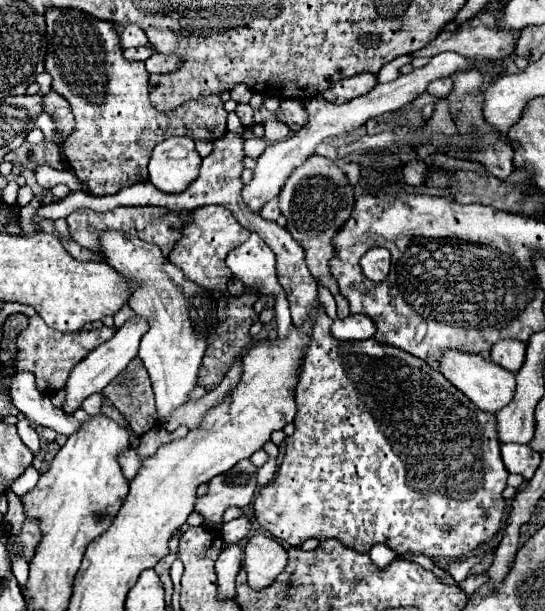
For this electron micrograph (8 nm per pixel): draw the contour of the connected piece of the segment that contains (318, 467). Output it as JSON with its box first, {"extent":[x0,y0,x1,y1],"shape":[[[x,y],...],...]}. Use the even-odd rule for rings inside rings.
{"extent":[35,132,509,560],"shape":[[[225,132],[225,136],[213,142],[211,154],[201,162],[197,180],[185,192],[165,194],[151,182],[123,188],[113,196],[89,196],[77,190],[63,200],[41,206],[35,220],[67,218],[77,210],[109,212],[119,206],[165,206],[171,210],[195,210],[209,204],[227,206],[245,228],[261,234],[265,244],[277,254],[277,276],[287,292],[293,324],[297,328],[303,328],[305,322],[313,324],[295,396],[295,434],[287,438],[287,452],[277,476],[261,488],[253,502],[259,526],[291,546],[301,546],[307,538],[337,538],[357,552],[369,552],[375,544],[385,544],[399,556],[425,554],[429,558],[439,556],[447,560],[465,558],[471,550],[495,538],[505,514],[505,498],[501,492],[507,486],[509,472],[501,460],[495,416],[473,406],[463,392],[445,380],[441,372],[435,372],[425,360],[417,360],[399,348],[373,342],[373,338],[367,342],[339,342],[329,334],[329,316],[319,302],[317,282],[305,266],[303,248],[289,236],[287,228],[247,212],[241,202],[243,156],[243,138]]]}

